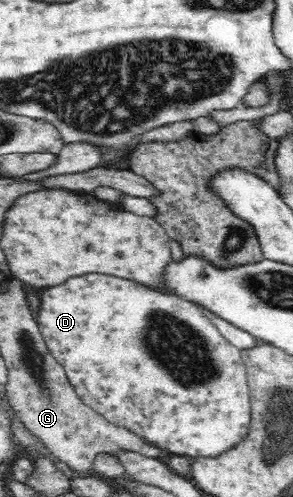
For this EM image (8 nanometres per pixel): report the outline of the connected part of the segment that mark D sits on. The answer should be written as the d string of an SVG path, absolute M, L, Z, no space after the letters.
M91 273L69 277L57 286L41 290L38 295L41 300L38 322L43 337L51 349L51 354L64 367L77 396L103 420L136 434L145 442L161 450L194 458L221 454L221 451L227 450L242 439L246 433L246 426L249 424L247 368L244 366L244 359L241 358L241 349L233 346L221 334L215 320L210 319L202 309L163 290L107 274Z

